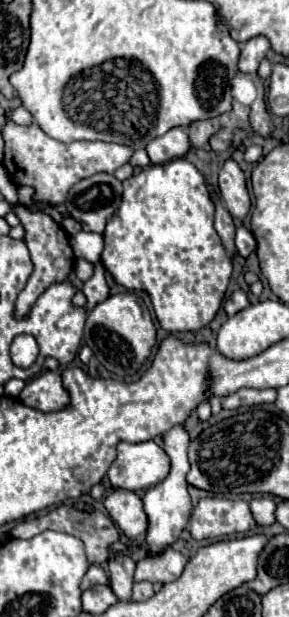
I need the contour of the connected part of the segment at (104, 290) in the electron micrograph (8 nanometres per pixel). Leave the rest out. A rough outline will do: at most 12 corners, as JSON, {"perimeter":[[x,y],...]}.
{"perimeter":[[100,262],[94,276],[84,282],[82,292],[88,308],[110,296],[106,270]]}

